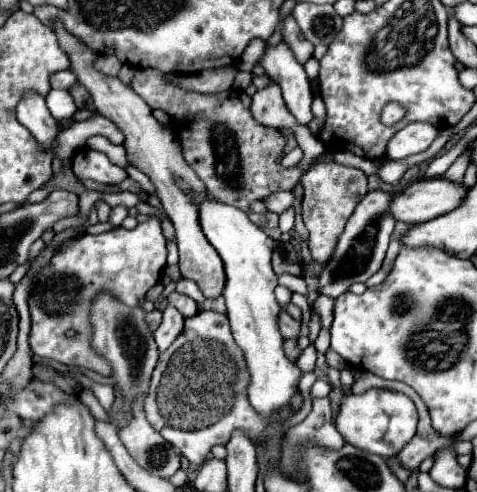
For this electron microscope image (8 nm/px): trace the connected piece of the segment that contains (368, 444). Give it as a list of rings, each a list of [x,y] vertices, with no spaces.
[[[367,389],[361,395],[347,395],[341,401],[339,413],[335,417],[335,425],[343,439],[351,443],[357,449],[363,449],[367,453],[375,453],[381,457],[393,457],[397,455],[415,435],[417,429],[417,407],[413,401],[399,393],[389,389]]]

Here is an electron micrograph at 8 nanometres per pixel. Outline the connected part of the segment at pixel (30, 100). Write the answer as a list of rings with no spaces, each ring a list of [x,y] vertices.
[[[27,93],[27,97],[23,97],[23,101],[19,101],[17,105],[17,119],[31,131],[31,135],[35,137],[43,151],[49,151],[55,145],[59,125],[51,117],[41,95]]]

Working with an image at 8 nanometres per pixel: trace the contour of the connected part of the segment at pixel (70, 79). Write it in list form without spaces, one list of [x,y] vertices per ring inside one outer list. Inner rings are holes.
[[[69,69],[51,75],[51,87],[53,87],[53,89],[65,89],[65,91],[67,91],[67,89],[71,89],[71,85],[77,85],[77,83],[79,83],[79,81],[77,81],[75,73],[71,73]]]

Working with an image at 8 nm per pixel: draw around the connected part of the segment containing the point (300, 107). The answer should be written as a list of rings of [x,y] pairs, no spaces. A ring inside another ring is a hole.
[[[285,43],[267,47],[261,57],[261,65],[265,73],[271,79],[275,79],[283,89],[283,101],[289,113],[297,119],[297,123],[309,125],[309,121],[313,119],[313,111],[311,111],[313,93],[309,79],[303,71],[303,65],[297,63],[291,49]]]

